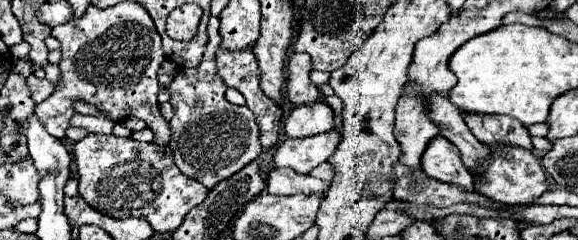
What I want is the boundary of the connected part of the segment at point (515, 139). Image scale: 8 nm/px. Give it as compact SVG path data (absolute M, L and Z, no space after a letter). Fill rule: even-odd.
M464 115L466 125L470 131L480 139L484 145L496 151L496 147L524 147L532 151L532 141L528 129L506 115Z

